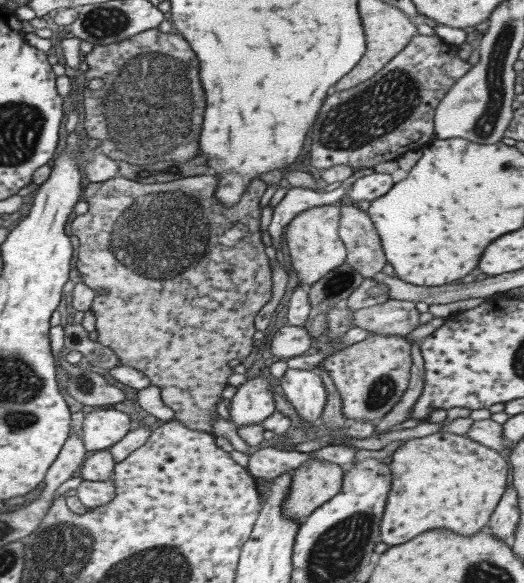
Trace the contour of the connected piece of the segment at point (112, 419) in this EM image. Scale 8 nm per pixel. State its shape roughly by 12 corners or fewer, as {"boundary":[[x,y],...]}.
{"boundary":[[93,410],[82,421],[88,453],[106,450],[130,429],[128,415]]}

